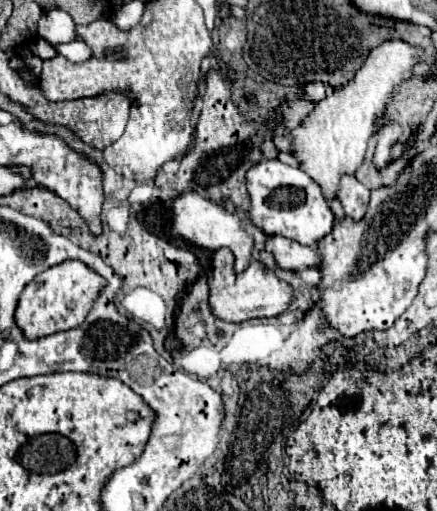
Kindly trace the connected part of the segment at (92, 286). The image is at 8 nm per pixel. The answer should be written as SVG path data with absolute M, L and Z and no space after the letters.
M80 260L60 262L36 274L34 280L24 288L16 308L16 324L22 328L24 336L30 340L76 328L84 322L86 314L90 312L90 308L94 306L96 298L100 296L104 288L106 288L104 276L100 276L96 270L92 270L84 262Z

